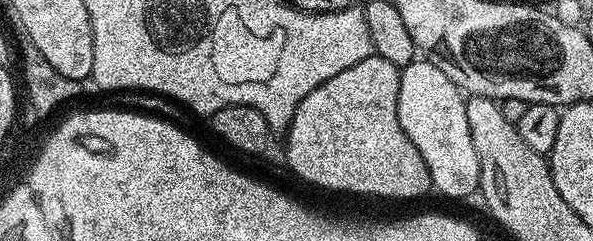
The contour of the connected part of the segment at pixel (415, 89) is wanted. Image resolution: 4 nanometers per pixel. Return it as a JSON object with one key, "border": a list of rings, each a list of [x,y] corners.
{"border":[[[414,61],[400,68],[399,125],[403,125],[403,133],[407,133],[419,149],[429,169],[433,187],[449,199],[461,199],[472,191],[474,194],[481,185],[479,153],[475,153],[475,141],[471,141],[465,99],[436,62],[421,62]]]}

